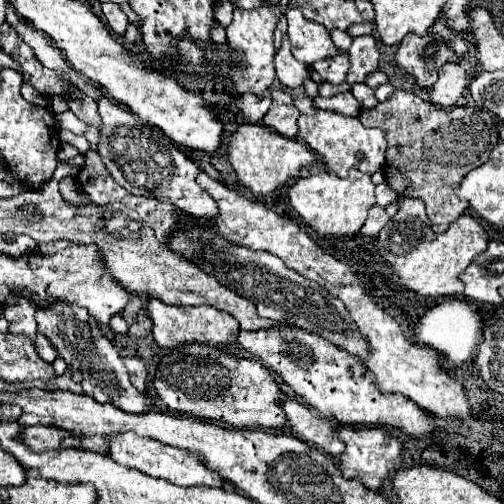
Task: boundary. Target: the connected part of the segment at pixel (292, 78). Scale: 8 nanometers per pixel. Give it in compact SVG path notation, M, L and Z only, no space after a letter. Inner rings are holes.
M286 33L282 37L282 47L278 49L278 53L274 57L274 65L276 65L278 79L284 87L298 89L298 87L304 87L306 79L310 79L312 67L294 59L294 55L290 53L290 40Z

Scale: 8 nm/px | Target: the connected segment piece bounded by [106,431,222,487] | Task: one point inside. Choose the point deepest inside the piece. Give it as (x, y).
(184, 469)

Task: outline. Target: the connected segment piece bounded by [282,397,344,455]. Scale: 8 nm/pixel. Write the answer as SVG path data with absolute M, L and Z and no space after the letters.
M290 397L282 399L282 409L290 429L300 441L306 441L306 445L314 445L314 449L322 449L322 453L330 455L344 451L344 443L334 437L334 423L330 419L318 417L314 411L298 401L292 401Z

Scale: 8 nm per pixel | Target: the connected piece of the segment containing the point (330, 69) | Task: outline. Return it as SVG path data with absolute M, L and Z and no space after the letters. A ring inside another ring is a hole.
M336 55L336 57L328 57L328 59L322 59L322 61L316 61L312 67L314 67L316 73L320 73L328 83L338 85L338 83L342 83L342 81L346 79L350 61L348 61L348 55Z

